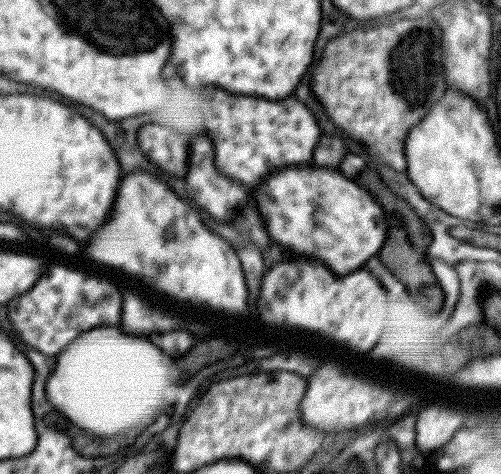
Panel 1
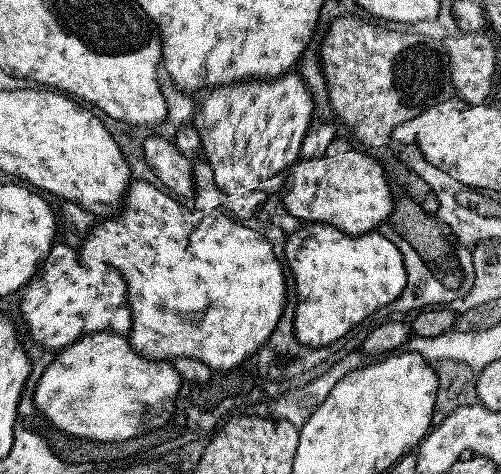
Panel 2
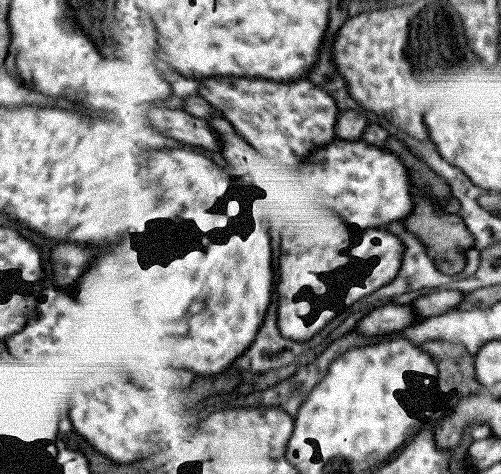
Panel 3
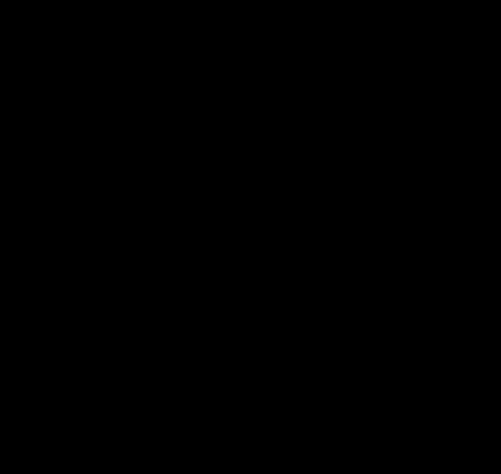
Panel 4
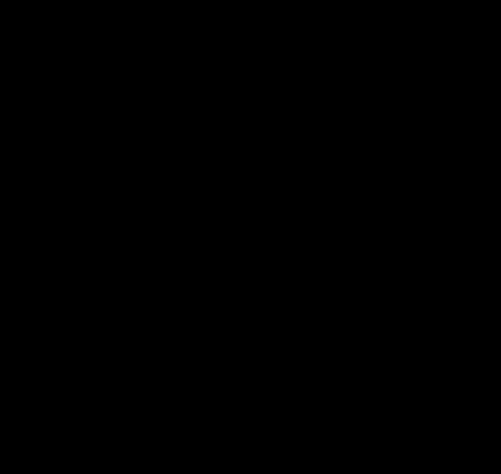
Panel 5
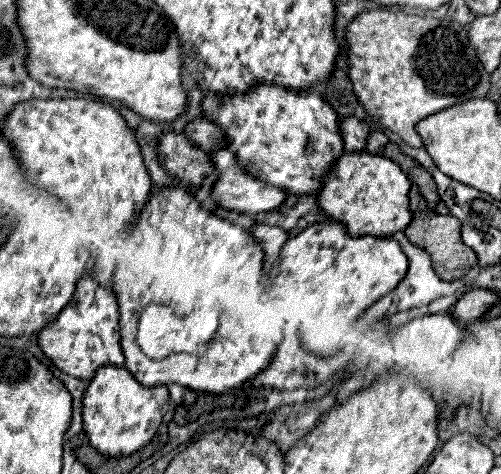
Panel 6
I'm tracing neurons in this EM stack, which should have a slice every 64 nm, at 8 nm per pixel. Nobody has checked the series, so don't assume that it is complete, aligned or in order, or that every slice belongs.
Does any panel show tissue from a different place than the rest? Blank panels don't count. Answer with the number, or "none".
none

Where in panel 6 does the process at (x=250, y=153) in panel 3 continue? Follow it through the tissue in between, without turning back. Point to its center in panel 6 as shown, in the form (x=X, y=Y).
(x=235, y=191)

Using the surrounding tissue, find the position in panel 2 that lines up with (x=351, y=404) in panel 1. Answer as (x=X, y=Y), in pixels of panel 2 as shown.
(x=340, y=462)

